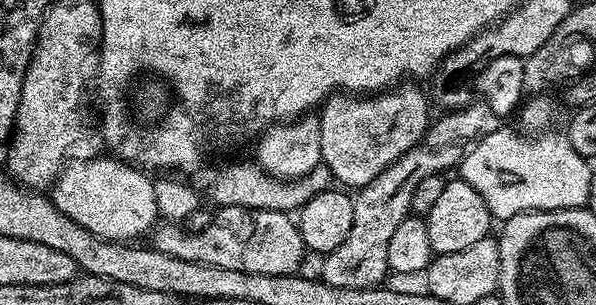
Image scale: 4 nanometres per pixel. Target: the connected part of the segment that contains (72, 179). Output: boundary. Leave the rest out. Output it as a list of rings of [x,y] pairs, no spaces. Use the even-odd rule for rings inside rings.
[[[114,157],[106,158],[68,162],[50,188],[49,198],[58,211],[65,213],[65,217],[98,239],[124,245],[142,240],[139,238],[143,234],[144,238],[156,226],[161,215],[157,209],[157,193],[152,176],[140,168],[124,165]]]

